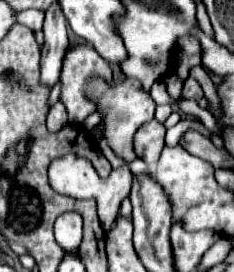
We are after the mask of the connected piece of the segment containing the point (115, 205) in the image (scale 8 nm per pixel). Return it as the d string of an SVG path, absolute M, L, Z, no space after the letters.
M65 155L65 157L59 157L55 159L51 165L49 165L49 185L61 193L61 195L69 195L73 199L95 199L97 201L97 213L99 213L99 221L103 225L105 231L111 229L117 213L119 213L119 205L121 201L129 195L131 191L131 183L133 183L133 177L119 177L119 173L129 173L129 171L123 171L123 169L129 169L129 165L121 165L117 169L111 171L111 175L107 179L101 179L97 175L97 171L93 169L93 165L83 159L83 157L77 157L77 155Z

